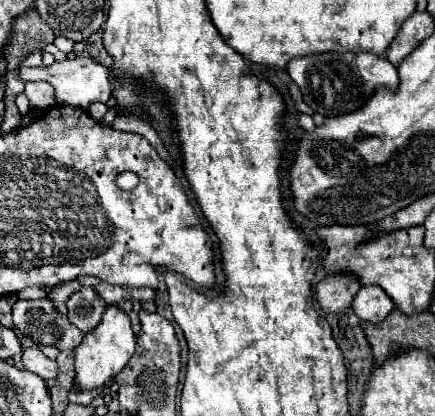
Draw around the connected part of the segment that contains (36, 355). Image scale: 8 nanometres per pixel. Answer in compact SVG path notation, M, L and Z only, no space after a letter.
M39 347L23 349L21 361L23 361L27 371L43 377L45 381L49 381L49 379L53 379L57 375L57 363L53 359L49 359Z

